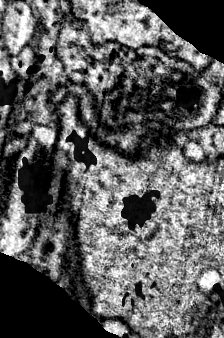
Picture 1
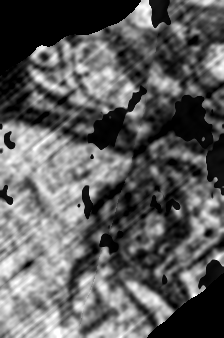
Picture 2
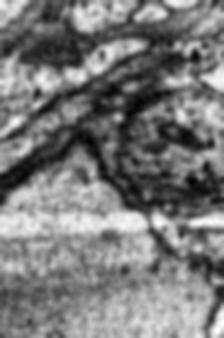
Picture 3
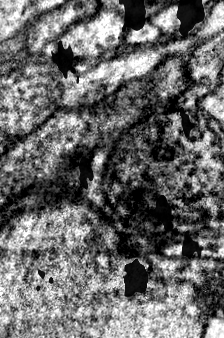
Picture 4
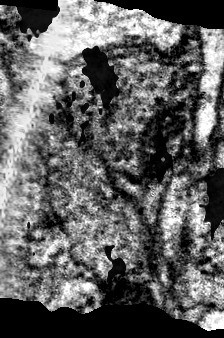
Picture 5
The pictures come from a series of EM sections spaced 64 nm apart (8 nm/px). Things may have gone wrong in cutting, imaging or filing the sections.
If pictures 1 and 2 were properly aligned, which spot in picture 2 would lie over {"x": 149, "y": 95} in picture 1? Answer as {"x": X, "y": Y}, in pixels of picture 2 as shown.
{"x": 176, "y": 215}

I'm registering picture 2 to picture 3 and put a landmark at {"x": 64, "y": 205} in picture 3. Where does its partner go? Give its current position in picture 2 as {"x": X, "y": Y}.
{"x": 37, "y": 182}

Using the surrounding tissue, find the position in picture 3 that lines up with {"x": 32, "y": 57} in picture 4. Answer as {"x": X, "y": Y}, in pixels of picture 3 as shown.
{"x": 35, "y": 36}

